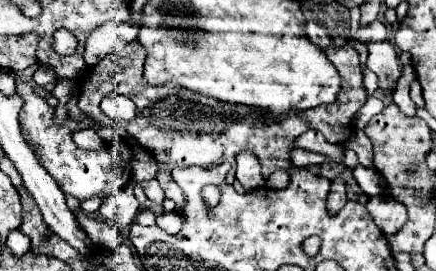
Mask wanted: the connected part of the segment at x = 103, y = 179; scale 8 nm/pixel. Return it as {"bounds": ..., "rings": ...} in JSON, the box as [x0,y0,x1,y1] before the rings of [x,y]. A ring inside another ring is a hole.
{"bounds":[17,82,133,200],"rings":[[[27,82],[19,84],[19,86],[17,86],[17,92],[19,92],[19,94],[23,96],[23,100],[25,100],[25,104],[23,104],[23,108],[21,108],[21,114],[19,114],[21,134],[23,134],[25,142],[33,148],[33,152],[35,152],[35,156],[37,156],[37,162],[53,176],[53,180],[55,180],[57,186],[63,190],[63,194],[69,194],[69,196],[73,196],[73,198],[77,198],[77,200],[87,200],[87,198],[93,198],[93,196],[97,196],[97,198],[103,200],[103,198],[107,198],[107,196],[111,196],[111,194],[117,194],[121,188],[125,188],[125,186],[131,182],[131,164],[129,164],[129,162],[133,160],[133,150],[131,150],[129,142],[127,142],[125,148],[123,148],[123,142],[121,142],[121,146],[115,148],[115,144],[119,144],[119,142],[107,142],[107,140],[103,140],[103,150],[83,150],[83,148],[79,148],[79,146],[73,142],[73,132],[79,132],[79,130],[85,130],[85,128],[97,130],[97,126],[99,126],[97,120],[85,116],[85,122],[73,122],[73,118],[67,118],[65,122],[57,124],[57,122],[55,122],[55,108],[49,106],[41,96],[37,96],[35,90],[33,90]]]}

